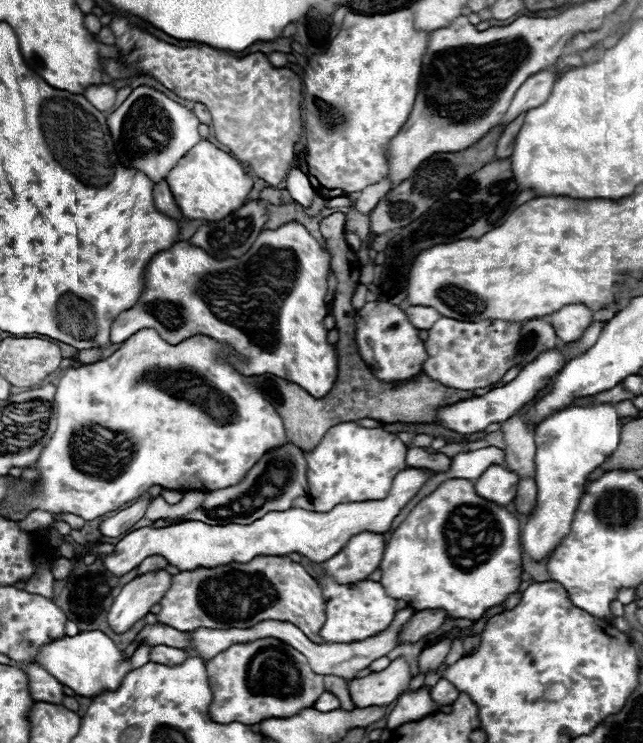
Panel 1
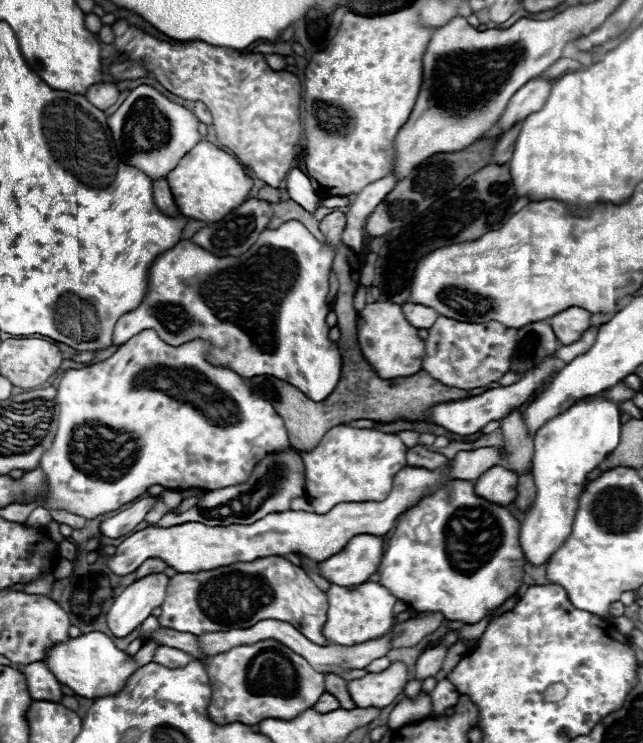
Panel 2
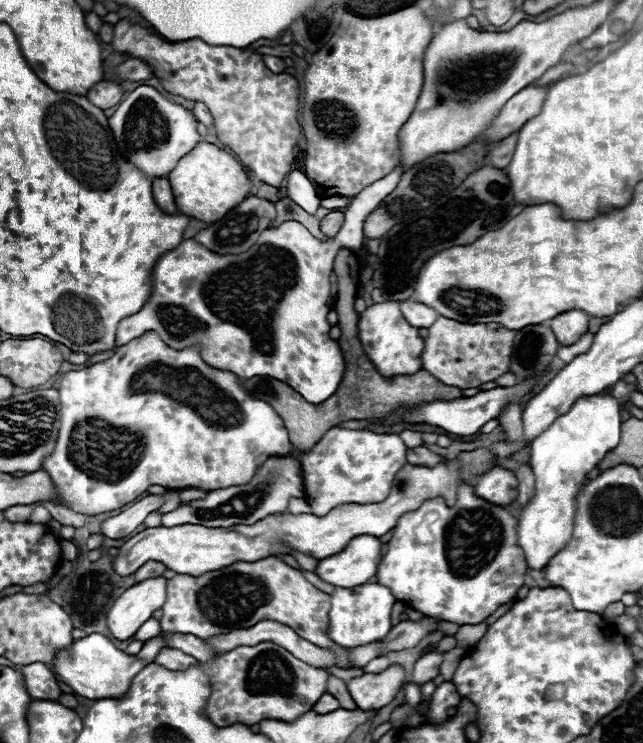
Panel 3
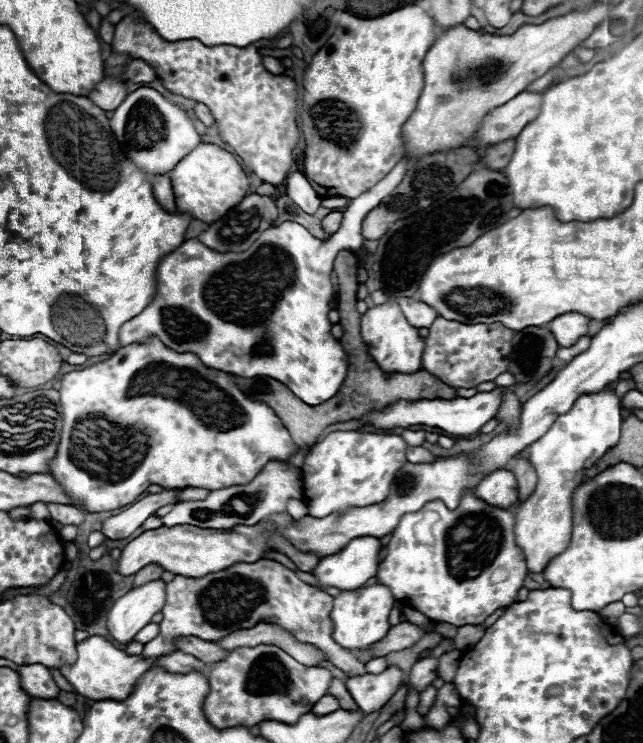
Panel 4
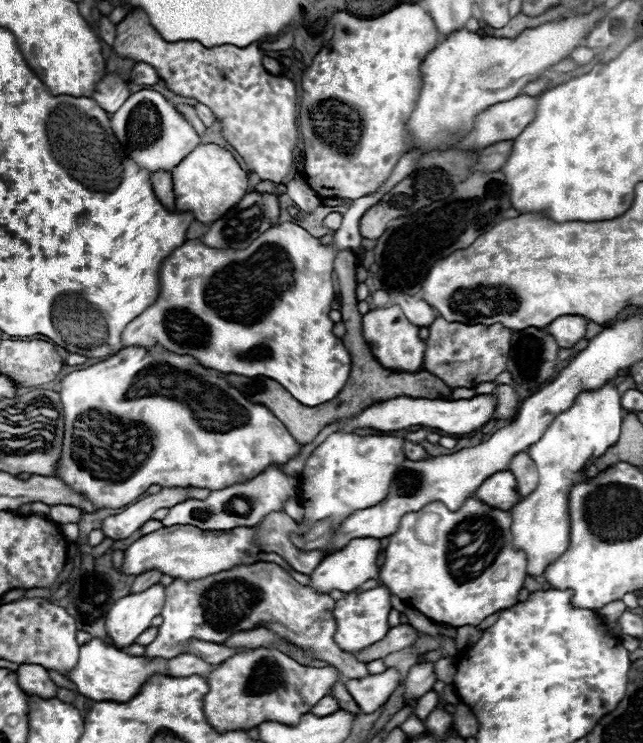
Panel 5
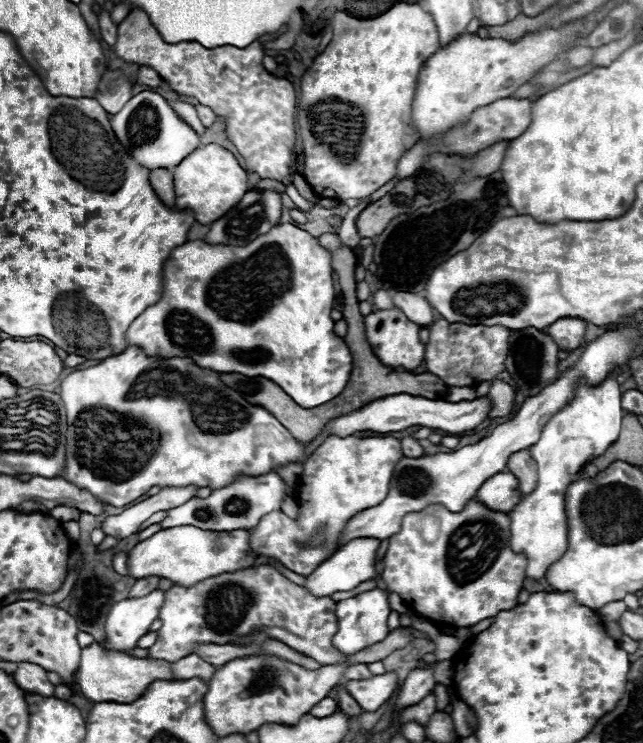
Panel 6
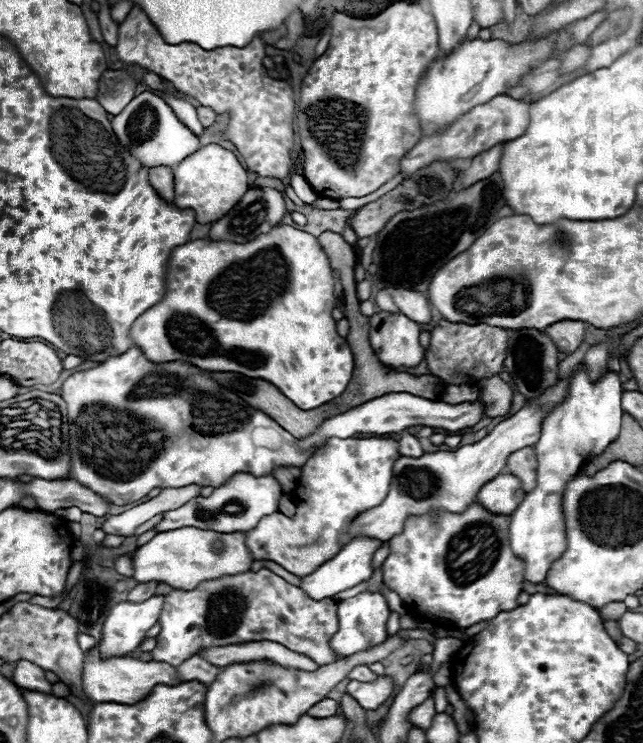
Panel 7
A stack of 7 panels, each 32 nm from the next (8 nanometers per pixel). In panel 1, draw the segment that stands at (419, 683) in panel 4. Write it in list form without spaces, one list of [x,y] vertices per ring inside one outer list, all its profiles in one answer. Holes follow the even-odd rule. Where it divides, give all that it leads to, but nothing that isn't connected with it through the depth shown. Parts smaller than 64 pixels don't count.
[[[440,638],[436,644],[428,646],[428,648],[420,654],[420,660],[418,660],[420,672],[430,672],[430,670],[438,668],[438,666],[444,662],[450,646],[452,646],[452,640],[450,640],[450,638]]]

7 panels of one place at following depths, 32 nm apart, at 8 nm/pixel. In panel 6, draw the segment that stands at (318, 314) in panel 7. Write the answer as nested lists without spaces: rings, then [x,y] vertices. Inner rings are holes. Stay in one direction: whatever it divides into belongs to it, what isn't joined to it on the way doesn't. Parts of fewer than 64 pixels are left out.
[[[278,224],[272,230],[268,230],[266,234],[258,236],[256,240],[252,240],[248,246],[238,248],[238,246],[210,246],[204,244],[202,240],[188,240],[182,246],[174,248],[172,254],[168,256],[168,260],[164,262],[164,270],[162,270],[162,298],[146,308],[126,330],[126,342],[132,346],[140,346],[148,352],[148,356],[160,354],[160,356],[188,356],[192,360],[196,360],[196,364],[200,364],[202,368],[210,368],[216,372],[236,372],[236,374],[244,374],[248,378],[254,376],[264,376],[276,384],[280,384],[280,388],[284,388],[284,392],[288,392],[288,396],[292,396],[296,400],[296,404],[300,404],[302,408],[316,408],[332,398],[336,398],[352,372],[352,354],[348,350],[348,346],[344,344],[342,338],[338,338],[334,334],[334,320],[330,318],[332,306],[334,306],[334,280],[332,280],[332,254],[318,244],[318,238],[310,236],[306,230],[294,226],[294,224]]]

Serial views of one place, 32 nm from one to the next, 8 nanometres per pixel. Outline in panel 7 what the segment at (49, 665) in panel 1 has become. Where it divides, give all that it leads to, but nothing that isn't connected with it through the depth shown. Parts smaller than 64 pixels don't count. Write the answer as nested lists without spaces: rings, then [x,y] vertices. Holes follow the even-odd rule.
[[[98,646],[84,652],[82,664],[82,690],[92,702],[118,702],[118,704],[136,704],[148,696],[154,684],[178,684],[182,682],[174,668],[168,662],[142,662],[130,656],[112,656],[102,660]]]

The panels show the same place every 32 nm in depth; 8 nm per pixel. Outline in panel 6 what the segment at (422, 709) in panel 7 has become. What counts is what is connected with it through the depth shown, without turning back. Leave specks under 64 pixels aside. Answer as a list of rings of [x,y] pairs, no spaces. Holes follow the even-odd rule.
[[[430,692],[430,694],[428,694],[426,698],[422,698],[416,706],[404,710],[398,717],[398,720],[403,723],[408,721],[420,722],[422,726],[426,726],[428,720],[430,720],[430,716],[432,716],[434,712],[436,712],[436,696],[434,696],[434,692]]]

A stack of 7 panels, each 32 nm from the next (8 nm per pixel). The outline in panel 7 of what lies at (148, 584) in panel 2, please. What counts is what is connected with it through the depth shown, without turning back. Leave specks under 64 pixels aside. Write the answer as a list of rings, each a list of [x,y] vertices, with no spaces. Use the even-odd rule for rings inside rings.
[[[150,596],[144,602],[114,604],[104,622],[104,636],[98,644],[102,656],[128,656],[158,622],[164,596]]]

